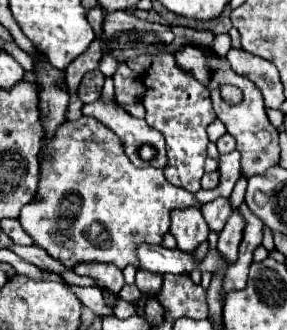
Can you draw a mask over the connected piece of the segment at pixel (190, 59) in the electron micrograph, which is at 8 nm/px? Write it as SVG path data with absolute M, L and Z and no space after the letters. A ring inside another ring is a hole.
M186 45L182 51L176 51L176 59L178 59L178 65L192 73L200 83L208 85L208 69L206 69L206 55L200 47L194 47L194 45Z

